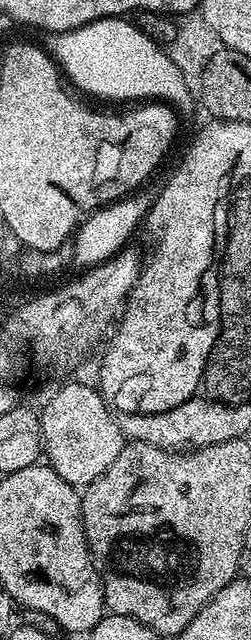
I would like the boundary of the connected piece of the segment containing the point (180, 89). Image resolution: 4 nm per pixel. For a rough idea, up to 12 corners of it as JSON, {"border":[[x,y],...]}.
{"border":[[128,20],[56,34],[68,80],[97,97],[187,108],[168,52]]}

